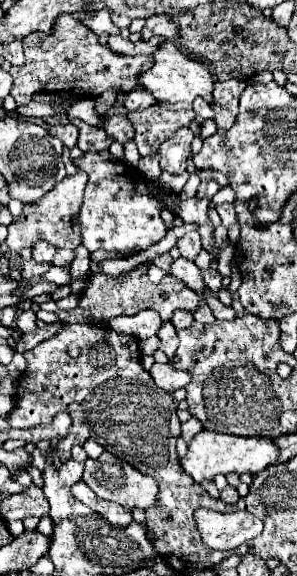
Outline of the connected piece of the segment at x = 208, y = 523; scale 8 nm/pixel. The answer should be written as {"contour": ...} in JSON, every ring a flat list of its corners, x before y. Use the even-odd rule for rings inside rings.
{"contour":[[210,509,194,511,198,533,210,549,232,551,262,533,262,521,246,511,216,513]]}

